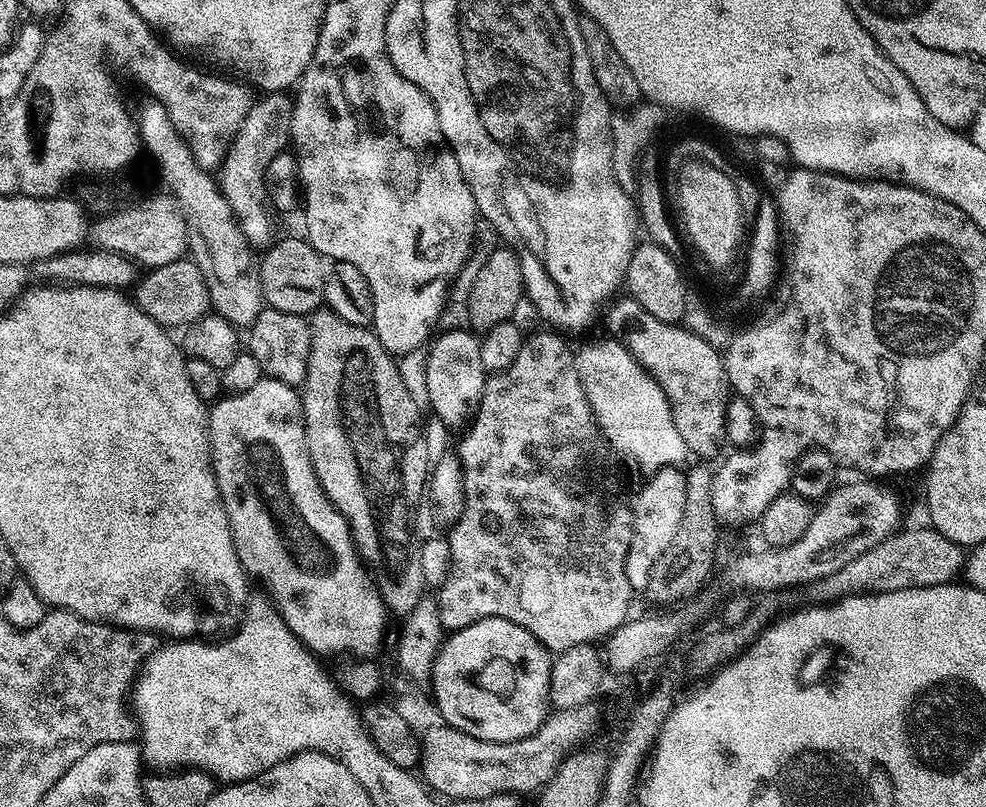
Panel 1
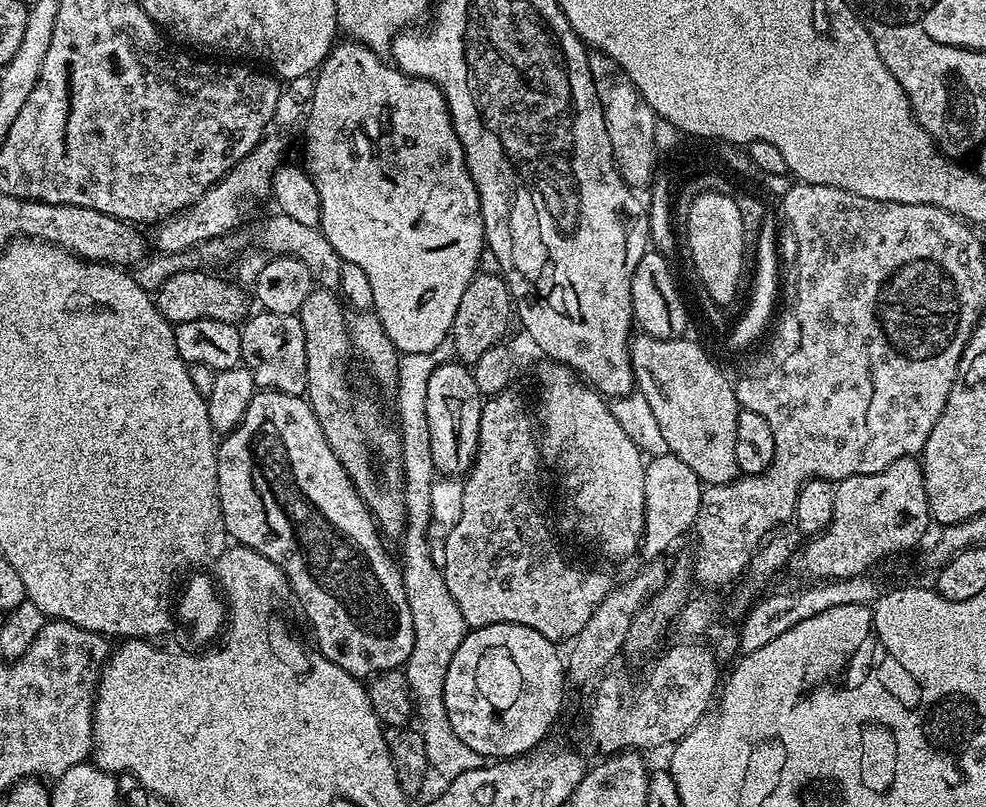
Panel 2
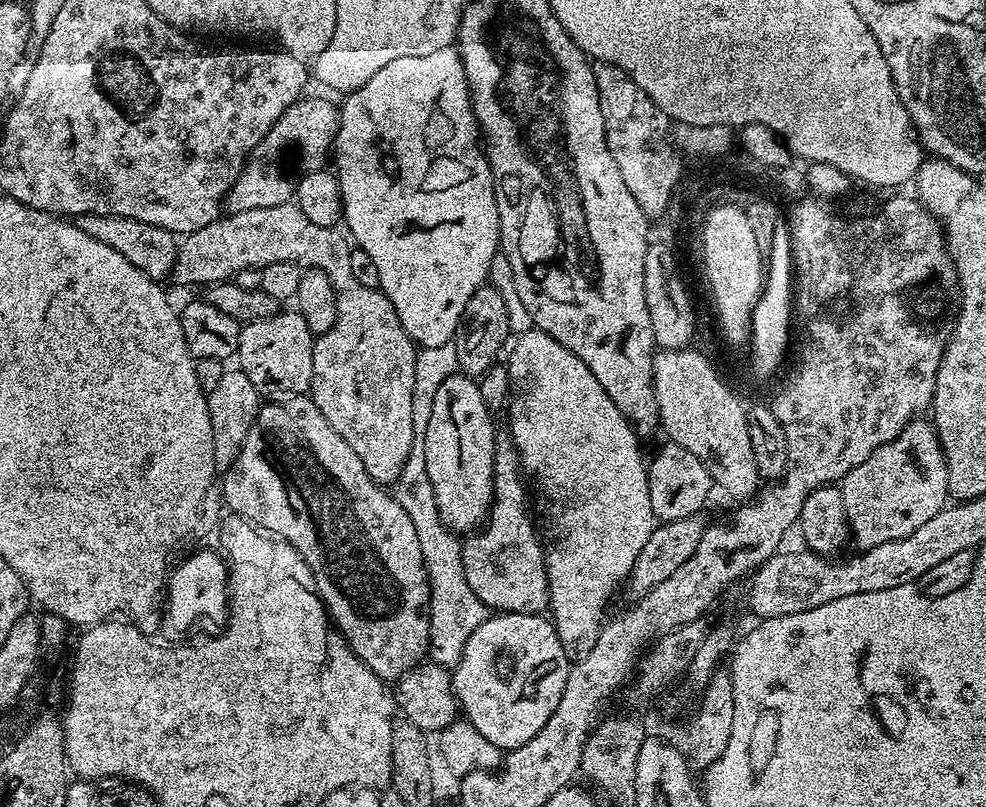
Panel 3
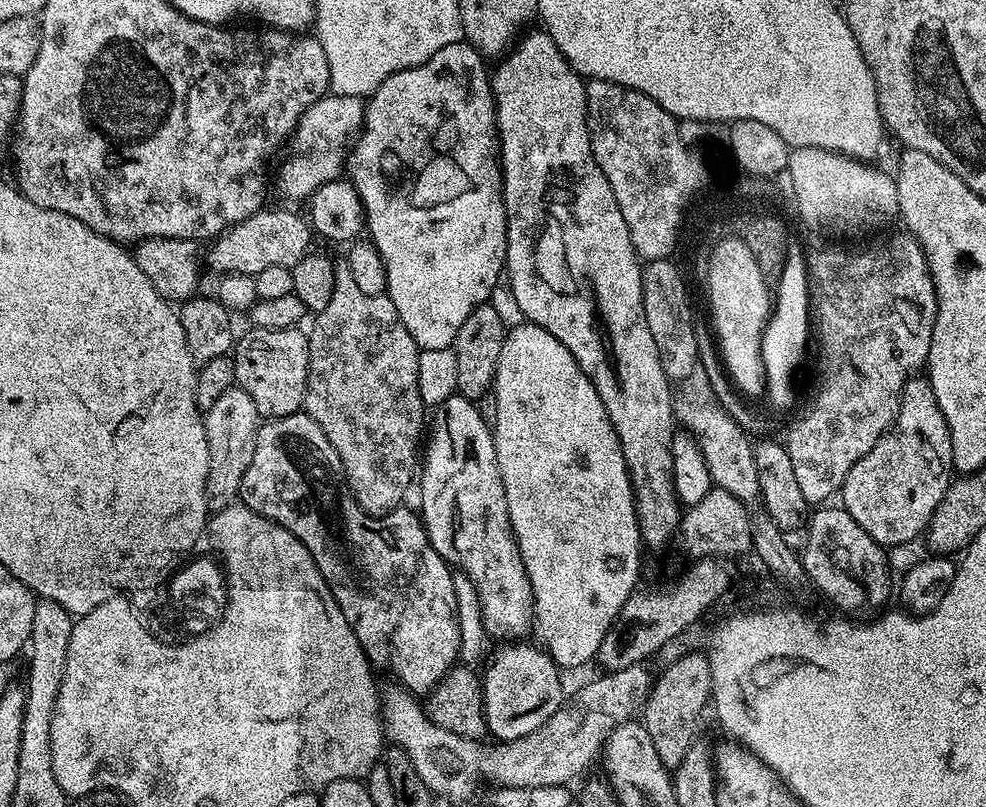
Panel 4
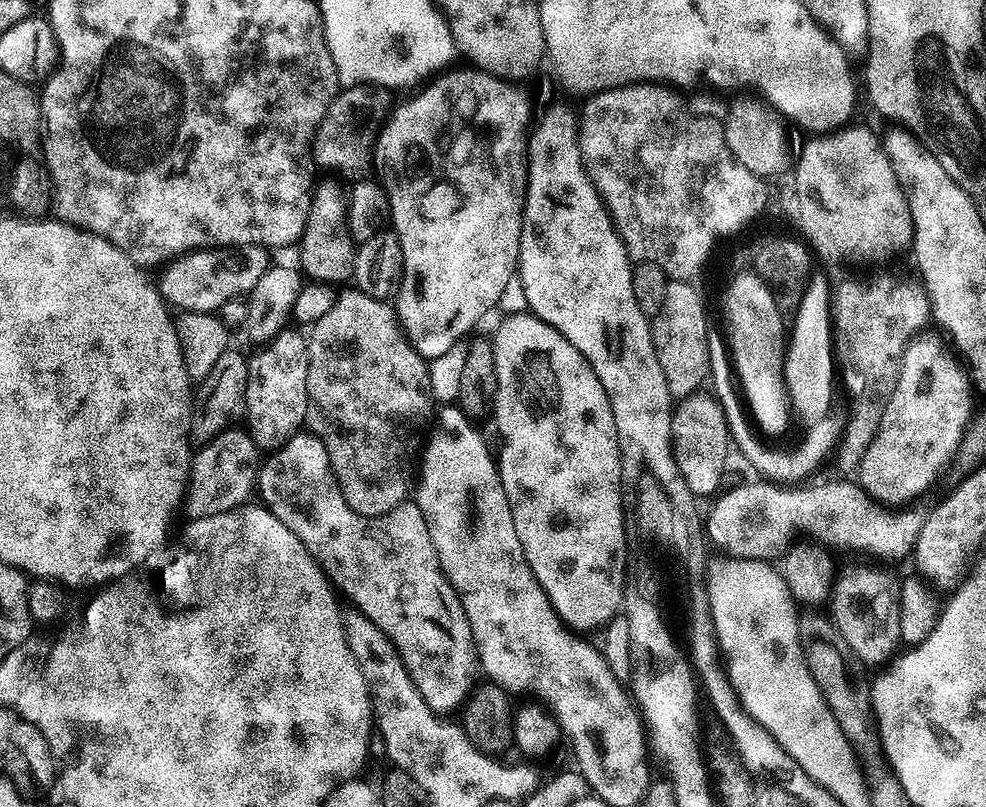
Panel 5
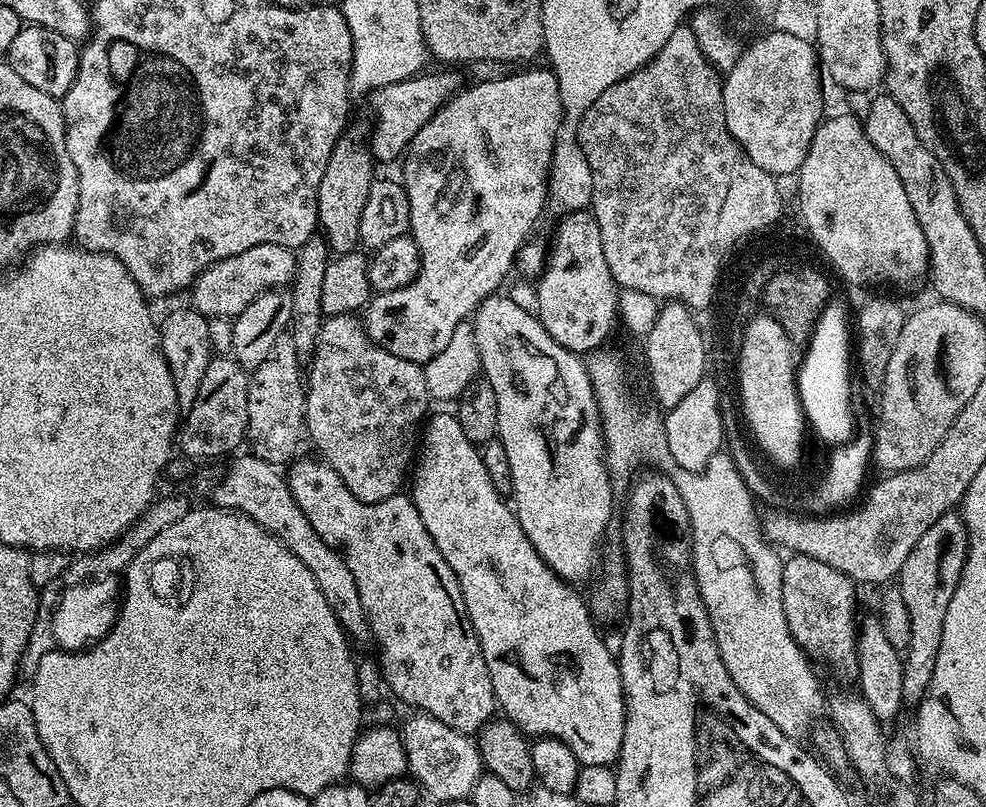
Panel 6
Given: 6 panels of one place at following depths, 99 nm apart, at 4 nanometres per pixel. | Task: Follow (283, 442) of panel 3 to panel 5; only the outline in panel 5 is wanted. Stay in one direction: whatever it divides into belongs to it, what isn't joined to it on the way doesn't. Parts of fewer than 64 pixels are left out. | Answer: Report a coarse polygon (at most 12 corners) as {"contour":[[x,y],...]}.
{"contour":[[297,432],[259,503],[394,642],[418,694],[457,711],[478,672],[422,510],[350,510]]}

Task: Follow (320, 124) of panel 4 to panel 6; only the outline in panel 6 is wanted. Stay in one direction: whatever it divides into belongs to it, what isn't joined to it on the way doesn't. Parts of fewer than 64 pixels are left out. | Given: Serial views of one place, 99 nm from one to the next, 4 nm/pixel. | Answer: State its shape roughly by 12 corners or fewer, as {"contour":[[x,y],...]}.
{"contour":[[425,70],[367,97],[373,157],[399,161],[461,91],[456,70]]}

